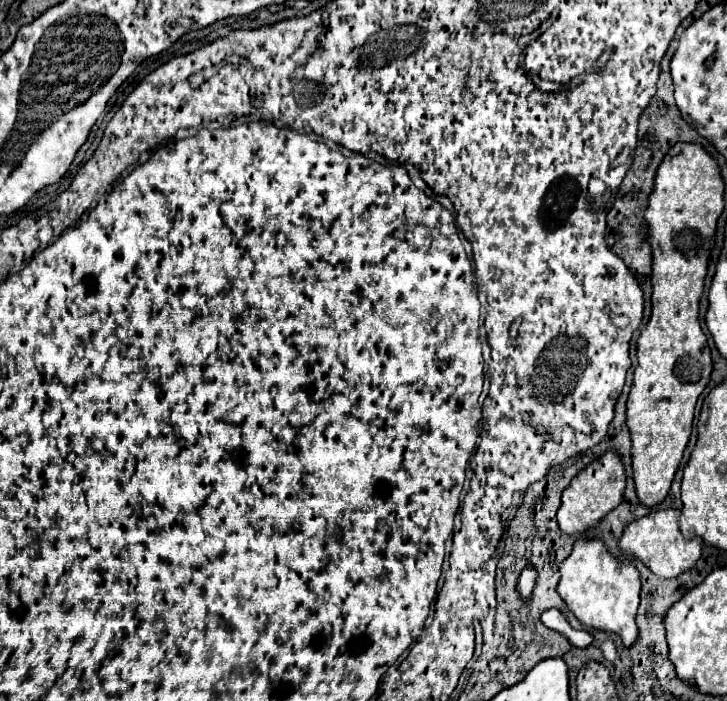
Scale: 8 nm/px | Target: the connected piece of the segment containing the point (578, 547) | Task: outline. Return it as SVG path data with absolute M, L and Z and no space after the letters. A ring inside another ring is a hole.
M576 539L572 545L572 553L560 563L560 583L558 583L558 593L566 601L568 609L588 627L596 627L602 631L612 631L622 637L624 645L630 647L636 637L638 637L638 627L636 627L636 609L640 603L640 573L634 563L630 561L618 561L608 547L604 545L602 539Z

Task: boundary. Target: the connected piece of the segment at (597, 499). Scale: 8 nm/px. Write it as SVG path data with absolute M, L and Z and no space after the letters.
M608 449L602 457L594 459L572 479L572 483L562 493L562 505L558 509L558 525L568 535L584 533L588 527L596 525L608 511L620 505L622 495L626 487L626 471L620 459L620 453L614 449Z

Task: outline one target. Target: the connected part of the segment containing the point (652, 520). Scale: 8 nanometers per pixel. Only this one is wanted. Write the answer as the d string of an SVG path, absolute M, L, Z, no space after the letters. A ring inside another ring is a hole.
M660 509L646 517L632 521L622 533L622 539L620 539L622 551L640 559L654 575L664 577L664 579L678 577L678 575L690 571L702 555L704 541L700 537L686 539L678 529L678 517L680 517L678 509Z

